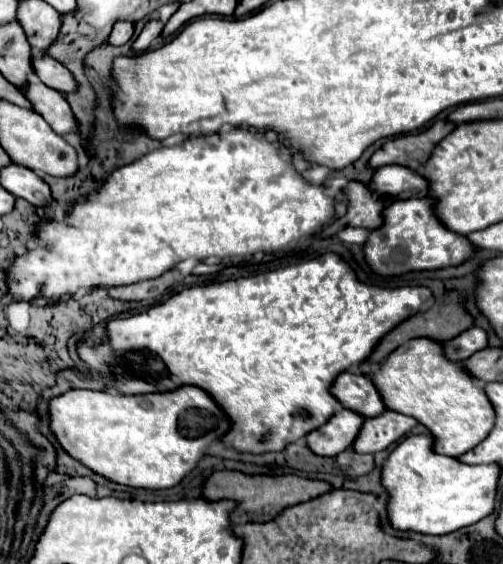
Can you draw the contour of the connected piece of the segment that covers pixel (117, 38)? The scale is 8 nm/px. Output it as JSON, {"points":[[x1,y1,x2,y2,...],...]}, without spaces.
{"points":[[118,20,114,26,112,26,112,32,108,36,108,42,112,46,122,46,126,44,130,38,132,38,132,32,134,32,134,26,130,22,124,22,124,20]]}

